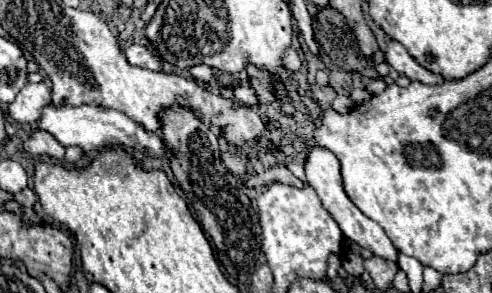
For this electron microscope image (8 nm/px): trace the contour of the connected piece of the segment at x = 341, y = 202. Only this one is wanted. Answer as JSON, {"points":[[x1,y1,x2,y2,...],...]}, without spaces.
{"points":[[302,140,304,150,306,150,306,160,304,160,304,170,306,170,306,182,316,190,322,206,328,210,328,214,336,220,336,224,340,226,340,230,344,232,344,236,352,242,356,242,362,248,368,248,370,252,374,252,376,256,382,256,386,260,396,262,398,258,398,250,392,246,392,242,388,240,388,236,384,234,384,230,370,220,368,216,364,216,354,202,346,196,344,186,342,186,342,174,340,174,340,162,336,158,334,152,330,152,328,148,322,148,310,140]]}

